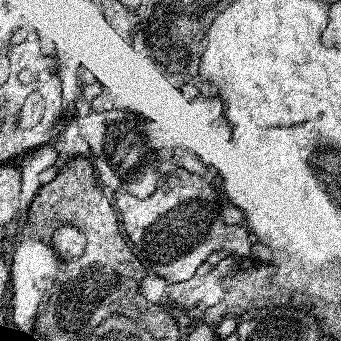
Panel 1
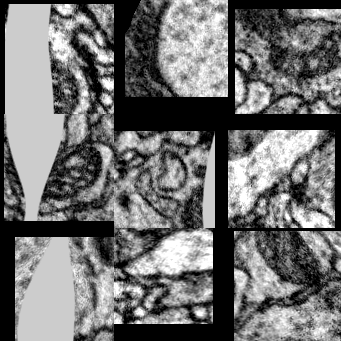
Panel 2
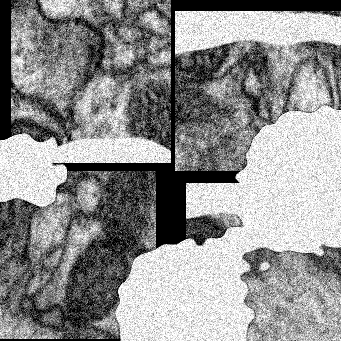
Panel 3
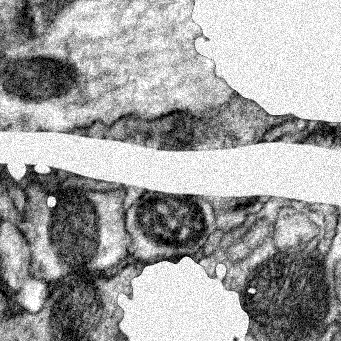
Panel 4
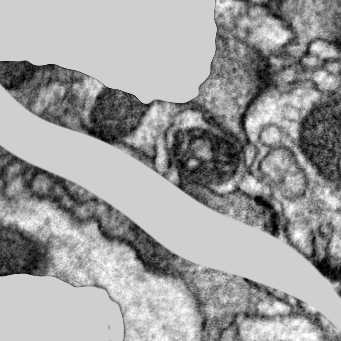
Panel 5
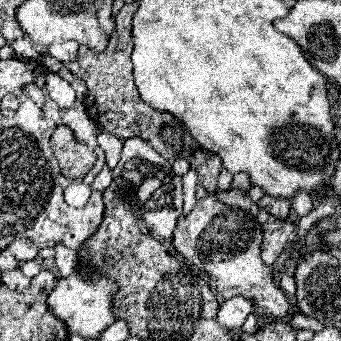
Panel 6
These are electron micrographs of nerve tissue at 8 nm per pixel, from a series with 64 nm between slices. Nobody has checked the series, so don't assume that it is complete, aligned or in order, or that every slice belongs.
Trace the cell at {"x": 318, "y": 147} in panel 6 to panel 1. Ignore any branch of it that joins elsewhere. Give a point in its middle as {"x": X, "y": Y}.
{"x": 304, "y": 131}

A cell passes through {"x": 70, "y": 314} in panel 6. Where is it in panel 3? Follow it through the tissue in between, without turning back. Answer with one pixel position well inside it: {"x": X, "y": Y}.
{"x": 113, "y": 1}

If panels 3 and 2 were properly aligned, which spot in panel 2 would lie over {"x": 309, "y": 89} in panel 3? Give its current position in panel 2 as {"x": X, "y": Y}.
{"x": 172, "y": 171}

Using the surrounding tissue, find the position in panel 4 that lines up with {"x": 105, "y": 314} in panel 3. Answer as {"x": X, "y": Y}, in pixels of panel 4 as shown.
{"x": 96, "y": 205}

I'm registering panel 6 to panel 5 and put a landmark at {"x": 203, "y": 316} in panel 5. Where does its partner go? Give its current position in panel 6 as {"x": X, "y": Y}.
{"x": 133, "y": 56}

